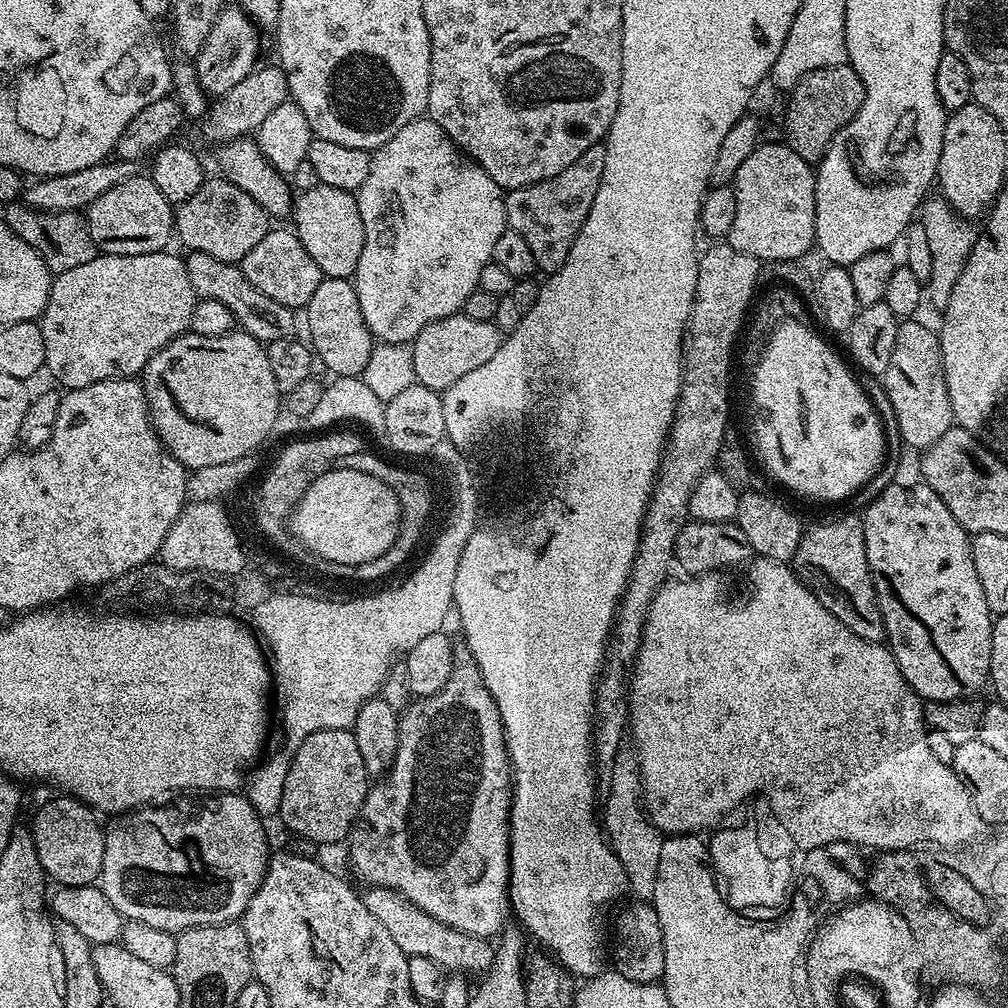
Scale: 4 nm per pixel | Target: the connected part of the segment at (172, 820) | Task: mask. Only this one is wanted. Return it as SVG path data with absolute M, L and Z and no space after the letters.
M239 791L212 794L205 800L208 801L198 805L192 813L161 806L137 808L134 812L117 815L113 819L116 821L104 828L98 887L114 902L114 910L118 910L125 921L146 922L146 926L179 934L188 928L230 924L243 917L268 869L270 851L265 821L254 810L247 795Z

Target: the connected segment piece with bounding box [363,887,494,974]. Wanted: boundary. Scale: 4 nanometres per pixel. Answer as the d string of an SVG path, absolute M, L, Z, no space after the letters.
M369 887L367 891L363 893L366 910L370 910L370 914L374 914L374 918L378 918L378 922L382 922L382 926L386 926L390 938L394 938L394 942L398 942L398 950L402 950L408 956L430 958L432 962L438 962L438 966L448 974L469 974L468 972L483 974L487 972L492 964L494 948L485 937L471 936L462 930L454 930L450 926L438 922L430 914L418 910L418 906L411 904L402 894L389 888Z

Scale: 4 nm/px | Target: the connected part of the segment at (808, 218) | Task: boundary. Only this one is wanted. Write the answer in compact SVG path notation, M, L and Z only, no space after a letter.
M787 143L757 144L755 150L738 166L736 177L730 185L734 190L736 209L734 226L730 226L726 243L742 254L750 254L754 259L767 262L799 261L808 251L813 251L816 243L816 174L813 165L806 163Z

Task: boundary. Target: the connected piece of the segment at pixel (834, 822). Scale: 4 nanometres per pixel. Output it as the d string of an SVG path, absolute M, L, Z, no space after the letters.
M756 558L751 564L756 568L752 575L754 586L738 600L736 594L718 580L722 578L722 570L703 572L700 576L688 576L684 580L669 579L656 591L652 600L640 639L640 653L634 657L630 668L628 723L644 786L644 807L654 826L661 824L666 829L683 830L696 828L713 820L717 813L724 812L741 796L765 791L781 811L787 813L792 836L809 848L824 850L834 842L850 842L864 850L878 848L876 850L894 852L917 846L963 849L976 844L985 835L984 819L978 810L974 810L974 802L952 765L938 762L938 758L930 754L930 745L926 742L929 729L924 722L924 704L906 678L902 678L902 670L898 670L892 649L884 642L858 638L845 624L838 622L838 618L822 606L811 587L787 563Z

